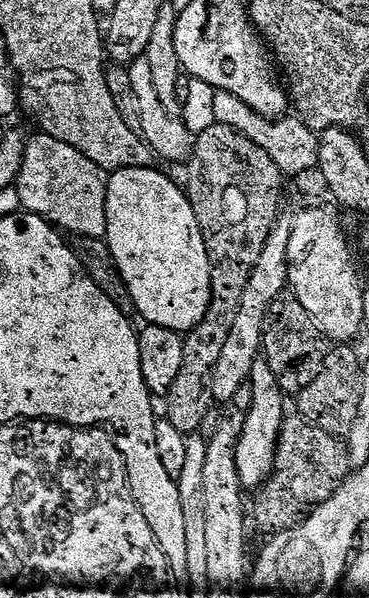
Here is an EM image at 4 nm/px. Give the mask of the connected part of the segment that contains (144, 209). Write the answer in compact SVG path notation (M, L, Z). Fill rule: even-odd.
M155 166L117 168L106 177L106 182L105 243L119 272L122 287L127 287L136 310L144 316L147 324L156 324L180 334L192 331L208 319L207 303L213 300L213 268L211 257L200 239L193 206L187 200L184 189L178 183L175 185L165 173L158 172Z

